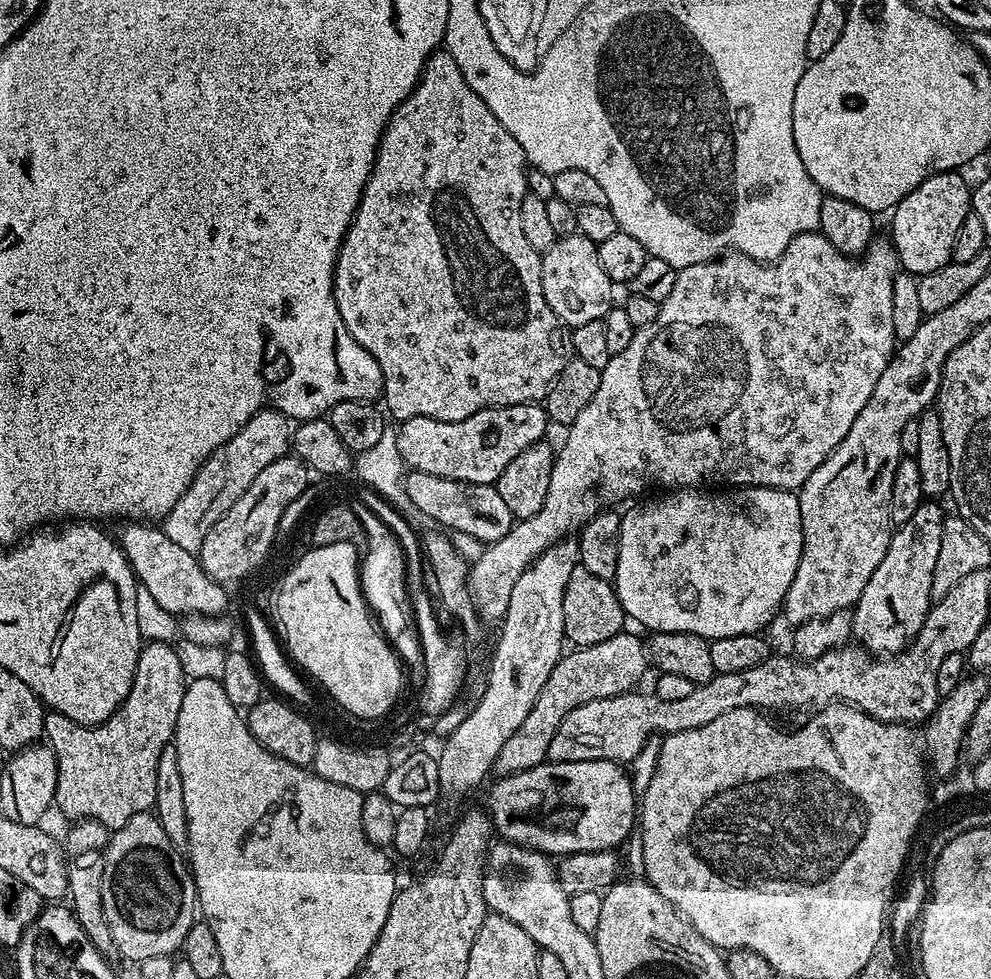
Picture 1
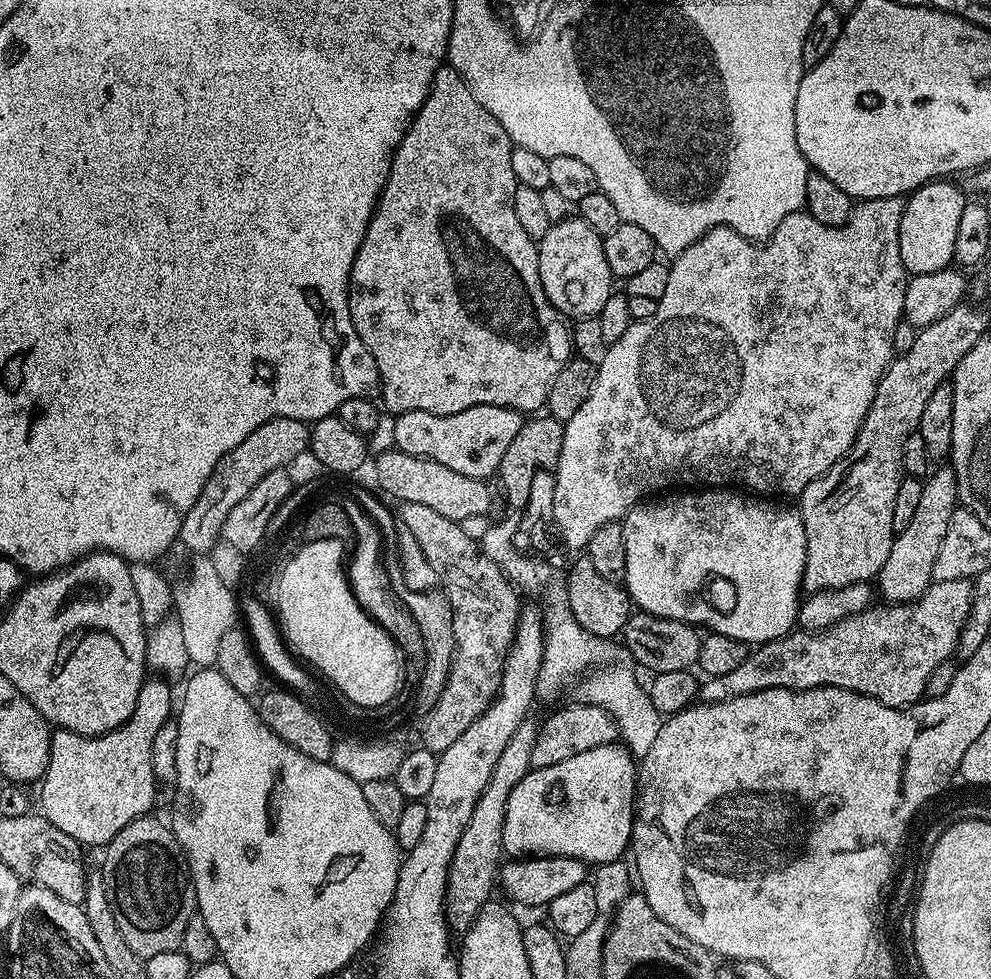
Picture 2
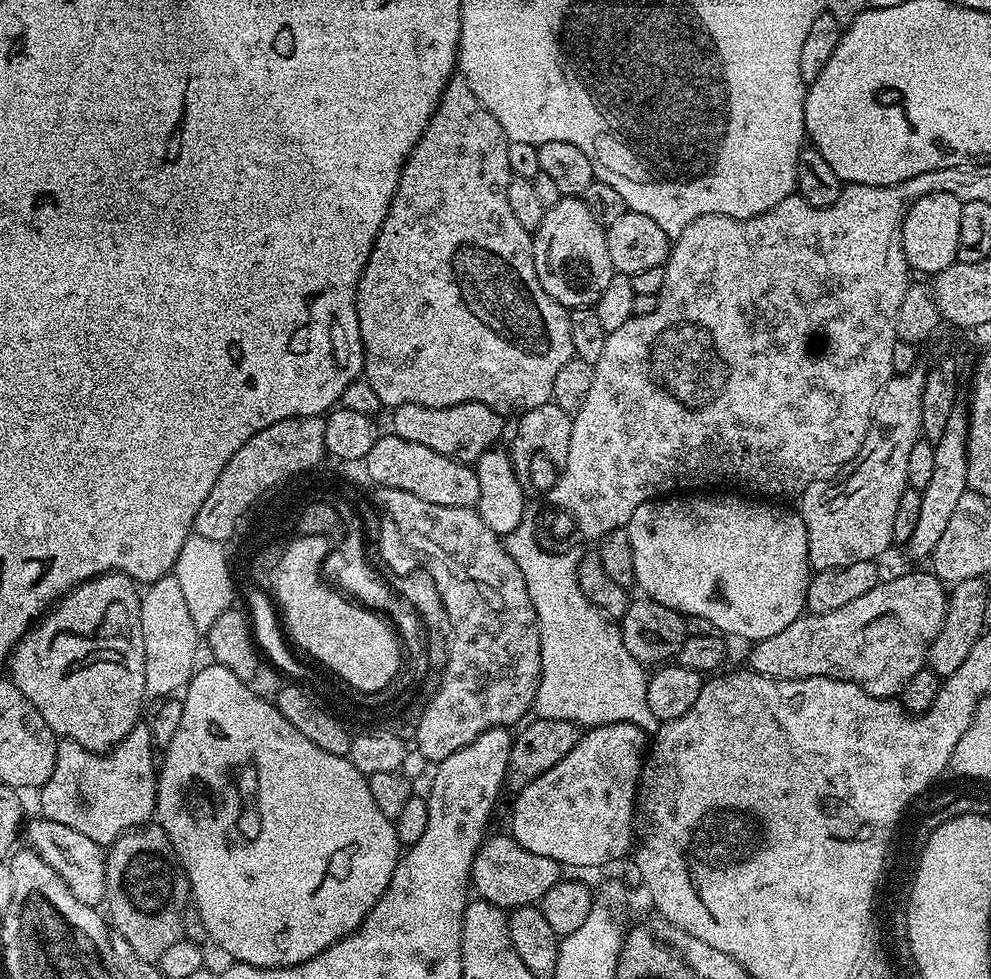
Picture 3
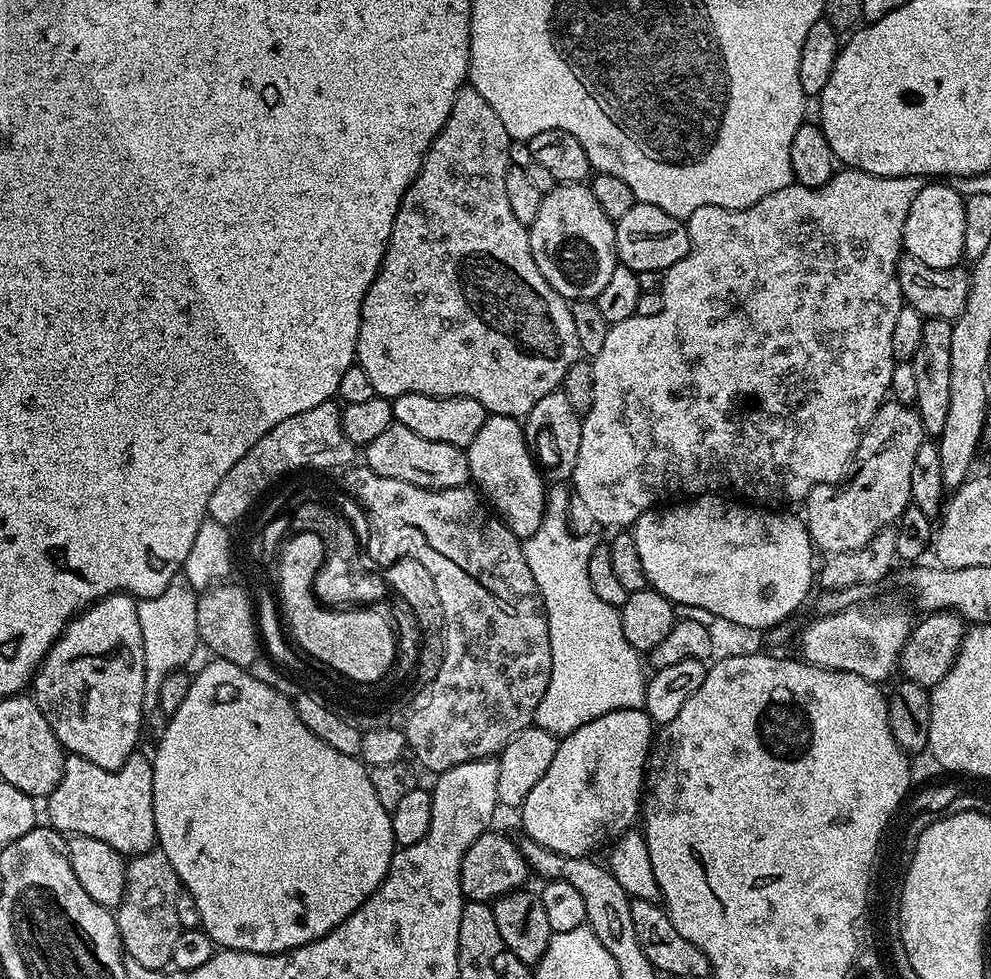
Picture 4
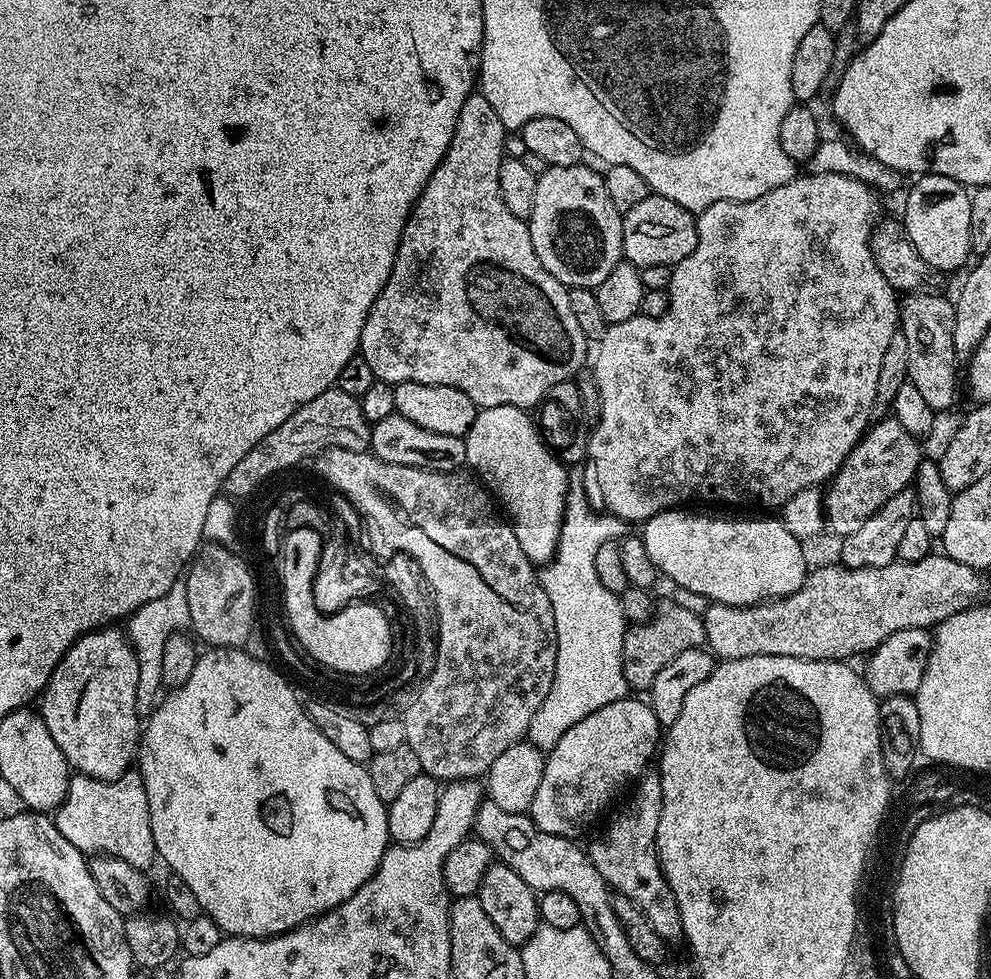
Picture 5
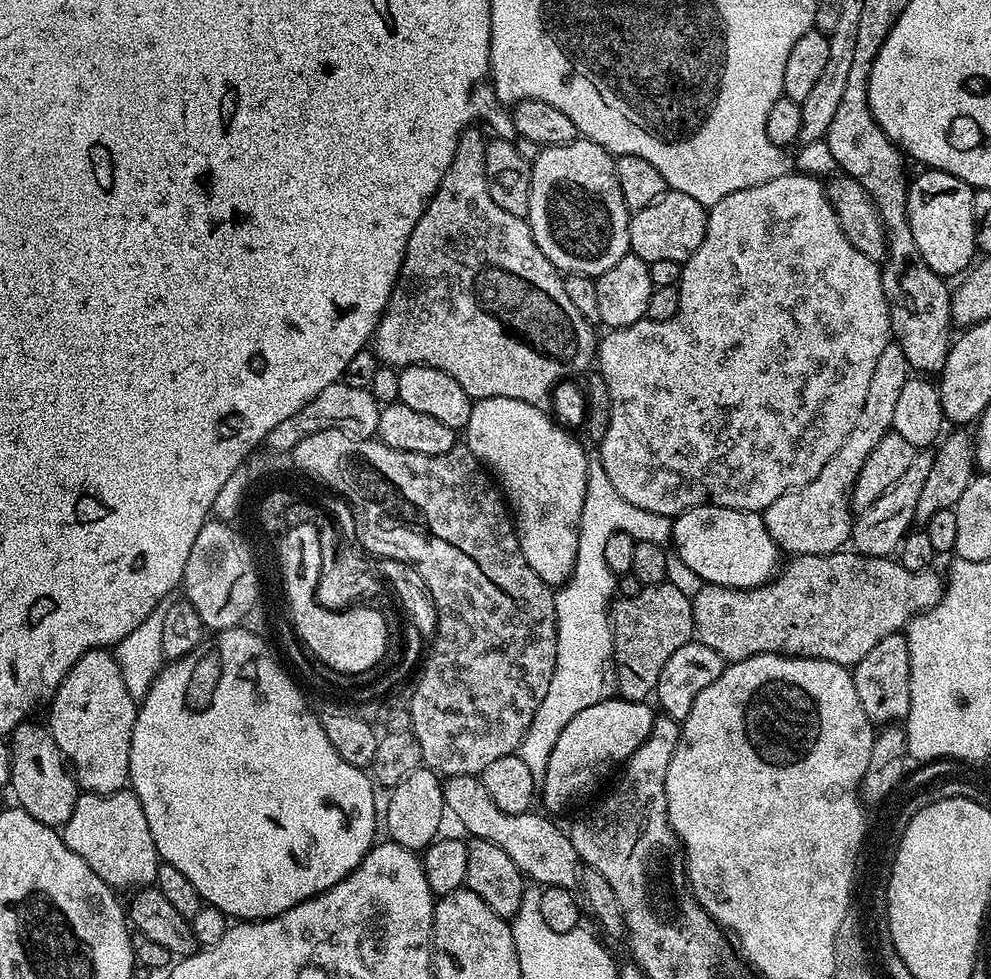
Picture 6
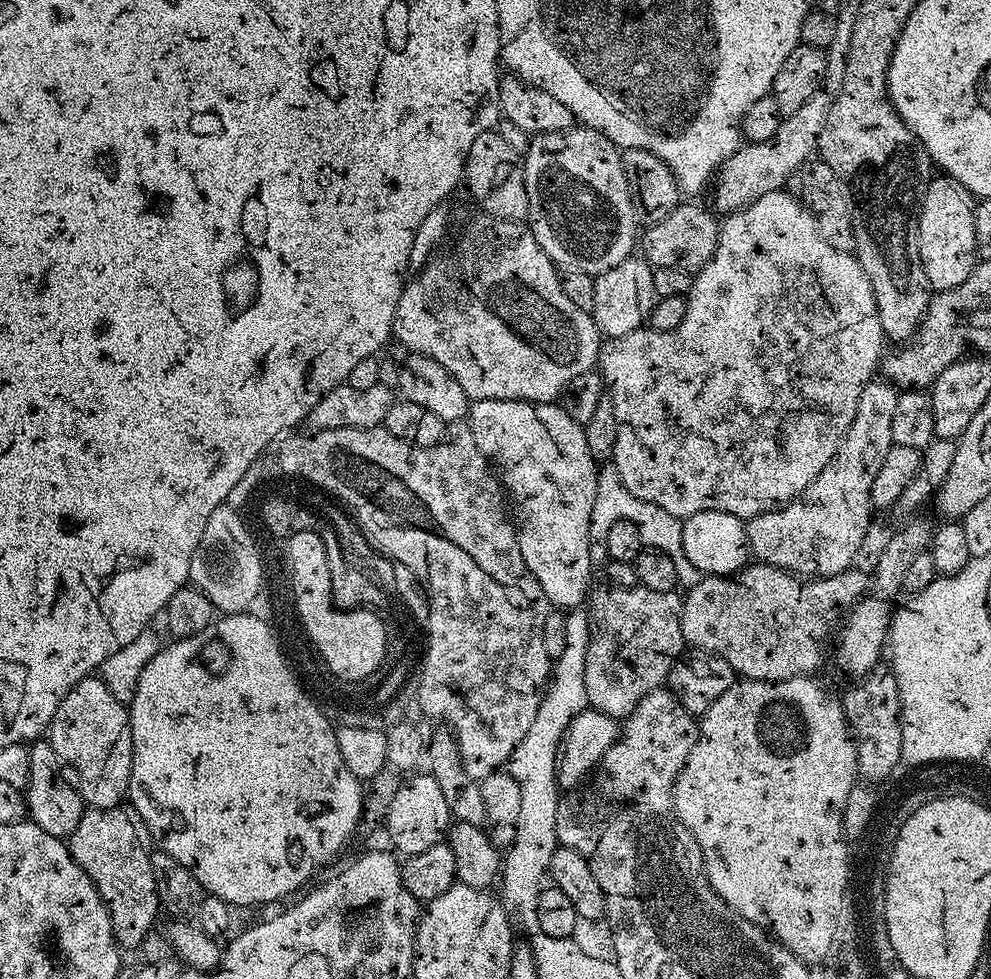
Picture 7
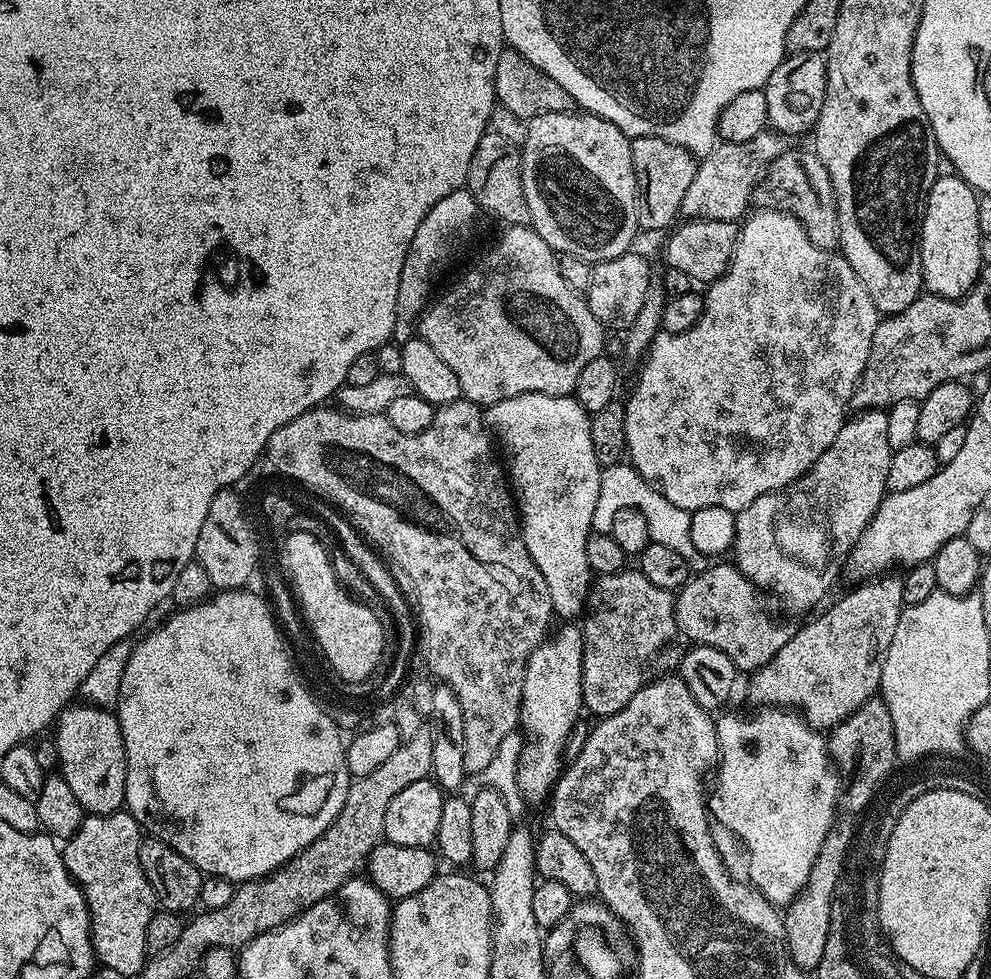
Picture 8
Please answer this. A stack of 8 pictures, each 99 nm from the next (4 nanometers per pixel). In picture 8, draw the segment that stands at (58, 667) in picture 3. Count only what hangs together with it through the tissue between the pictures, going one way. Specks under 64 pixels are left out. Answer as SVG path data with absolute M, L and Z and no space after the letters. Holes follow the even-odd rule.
M76 702L60 713L55 728L59 775L64 777L66 786L74 790L74 798L78 798L85 813L105 816L121 811L125 807L128 759L115 711L87 702Z

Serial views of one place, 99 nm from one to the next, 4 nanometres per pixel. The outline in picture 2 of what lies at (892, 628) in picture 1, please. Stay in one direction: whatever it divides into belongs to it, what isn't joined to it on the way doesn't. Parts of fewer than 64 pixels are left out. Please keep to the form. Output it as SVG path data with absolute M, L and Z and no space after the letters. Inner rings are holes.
M940 466L937 470L929 471L924 485L922 495L918 502L918 507L914 509L914 515L910 517L910 523L906 525L906 530L895 533L890 546L890 558L882 566L878 577L878 592L889 604L907 604L910 600L917 600L929 584L933 583L934 561L938 558L938 550L942 547L942 538L946 538L946 529L950 527L950 514L958 507L958 497L956 494L956 475L950 466Z

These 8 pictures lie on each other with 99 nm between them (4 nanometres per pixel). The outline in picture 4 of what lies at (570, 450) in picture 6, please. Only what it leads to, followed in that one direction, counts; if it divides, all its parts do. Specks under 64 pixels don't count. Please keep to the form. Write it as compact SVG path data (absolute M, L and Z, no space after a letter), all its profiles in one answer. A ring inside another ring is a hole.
M489 415L466 451L471 479L477 480L479 491L490 501L495 515L507 523L515 536L527 538L534 535L544 521L546 484L544 488L541 465L524 438L521 421L514 416Z

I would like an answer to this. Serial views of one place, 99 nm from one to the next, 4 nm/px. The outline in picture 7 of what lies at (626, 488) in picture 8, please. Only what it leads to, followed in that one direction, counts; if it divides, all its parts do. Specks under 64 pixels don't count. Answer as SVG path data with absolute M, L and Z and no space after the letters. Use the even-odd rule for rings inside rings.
M611 462L605 463L597 471L596 477L598 478L598 490L594 498L594 510L592 511L592 521L590 522L593 561L600 562L605 559L604 539L610 530L610 526L614 526L614 522L629 520L637 524L642 530L648 530L648 528L668 528L668 536L672 539L670 551L674 558L674 570L680 572L680 584L685 589L698 586L702 574L698 570L698 566L694 566L694 562L690 562L690 558L686 558L686 549L682 547L681 517L669 514L667 510L662 510L662 506L654 506L654 502L642 502L642 498L634 498L634 494L630 494L630 490L626 490L626 486L622 484L622 478L618 474L618 470Z

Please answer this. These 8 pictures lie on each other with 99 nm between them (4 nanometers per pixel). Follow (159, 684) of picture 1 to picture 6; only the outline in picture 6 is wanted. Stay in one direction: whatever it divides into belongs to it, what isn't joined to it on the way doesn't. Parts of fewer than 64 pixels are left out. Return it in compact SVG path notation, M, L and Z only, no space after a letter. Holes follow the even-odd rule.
M131 790L98 794L81 791L74 802L74 814L62 829L66 846L74 850L114 890L132 888L139 890L156 883L156 871L162 863L156 852L154 838L150 838L150 826L146 826L146 814L142 814L142 802Z

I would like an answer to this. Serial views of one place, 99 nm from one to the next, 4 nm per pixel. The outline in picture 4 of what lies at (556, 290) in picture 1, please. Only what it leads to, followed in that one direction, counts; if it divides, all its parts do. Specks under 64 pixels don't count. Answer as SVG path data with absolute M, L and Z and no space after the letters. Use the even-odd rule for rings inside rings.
M557 183L555 187L553 192L544 192L538 218L534 218L528 228L534 262L538 262L542 278L546 278L565 300L595 300L618 266L615 223L606 210L598 206L598 198L594 198L587 183Z

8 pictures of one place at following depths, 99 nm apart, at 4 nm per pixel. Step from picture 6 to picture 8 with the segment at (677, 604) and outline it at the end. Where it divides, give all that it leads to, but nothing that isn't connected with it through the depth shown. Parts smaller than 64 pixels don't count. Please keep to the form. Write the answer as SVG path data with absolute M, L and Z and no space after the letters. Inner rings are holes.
M621 570L597 575L588 593L586 611L583 613L584 657L582 658L582 698L584 707L596 718L618 714L634 694L644 687L649 675L648 667L654 664L658 653L677 639L676 602L673 593L662 590L638 570Z

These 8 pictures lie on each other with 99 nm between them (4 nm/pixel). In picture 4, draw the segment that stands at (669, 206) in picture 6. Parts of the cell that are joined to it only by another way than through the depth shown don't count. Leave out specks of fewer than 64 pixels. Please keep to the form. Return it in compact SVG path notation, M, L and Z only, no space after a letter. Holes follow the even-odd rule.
M637 203L627 214L615 221L616 226L616 259L623 267L631 272L659 272L663 273L674 262L686 258L690 250L688 226L677 216L666 214L658 206Z

